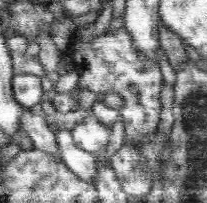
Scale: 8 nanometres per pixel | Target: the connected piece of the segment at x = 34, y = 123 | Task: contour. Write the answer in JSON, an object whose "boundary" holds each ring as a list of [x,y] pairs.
{"boundary":[[[24,107],[20,116],[20,130],[33,140],[35,148],[51,158],[60,158],[54,132],[46,117],[34,114],[28,107]]]}

